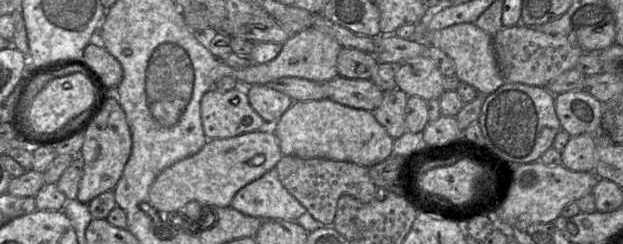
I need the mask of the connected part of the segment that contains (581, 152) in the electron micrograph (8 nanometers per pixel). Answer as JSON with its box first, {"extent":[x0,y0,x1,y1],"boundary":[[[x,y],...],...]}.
{"extent":[561,133,596,173],"boundary":[[[583,133],[570,137],[561,152],[562,165],[575,172],[594,173],[596,135]]]}

